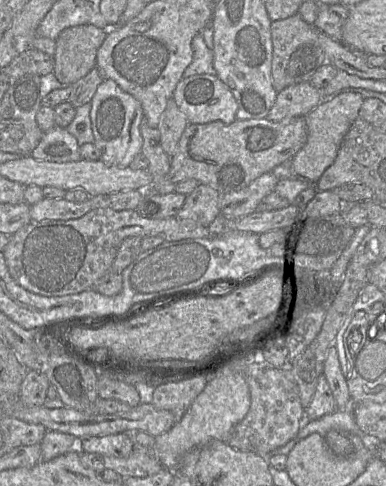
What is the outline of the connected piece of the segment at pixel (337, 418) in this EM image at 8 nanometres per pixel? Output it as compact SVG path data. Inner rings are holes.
M352 404L350 406L350 410L335 410L331 414L307 422L302 428L300 428L294 439L290 440L285 445L273 450L270 453L270 456L273 456L275 454L288 455L298 441L313 433L318 433L321 436L325 437L326 433L329 430L336 430L338 432L349 432L351 434L359 435L361 437L369 439L362 433L355 421Z

